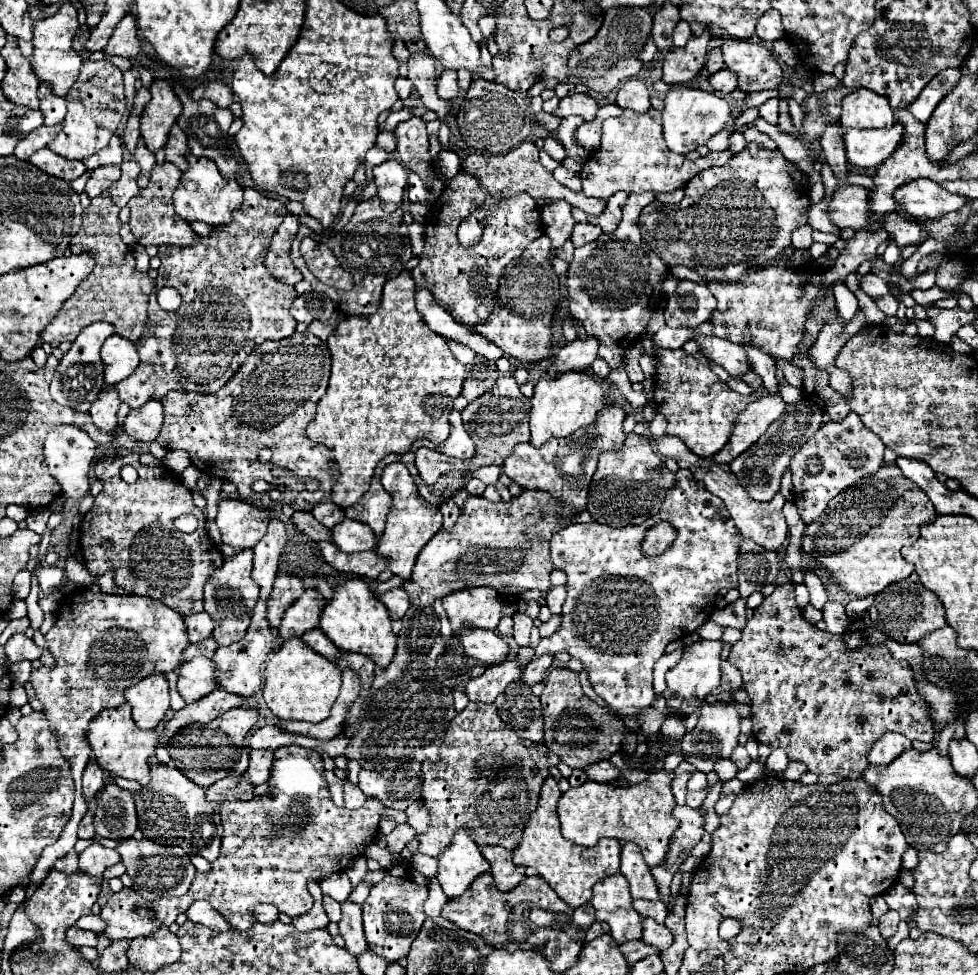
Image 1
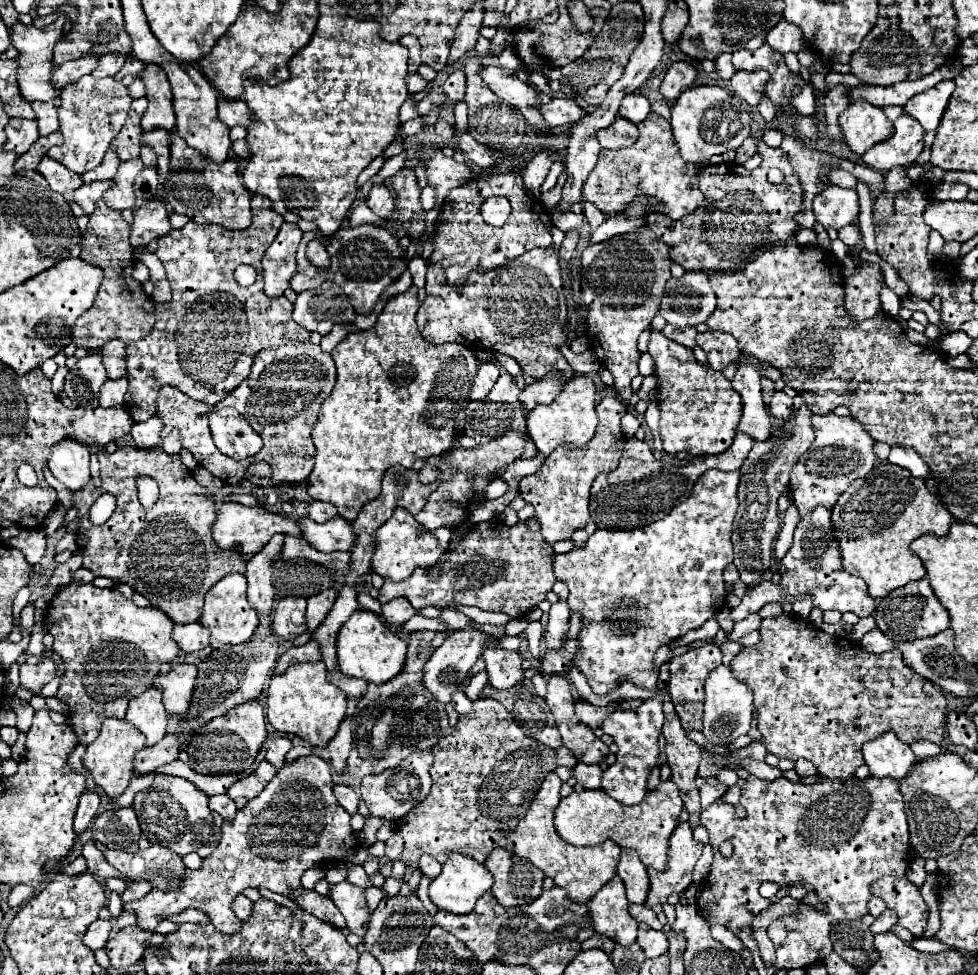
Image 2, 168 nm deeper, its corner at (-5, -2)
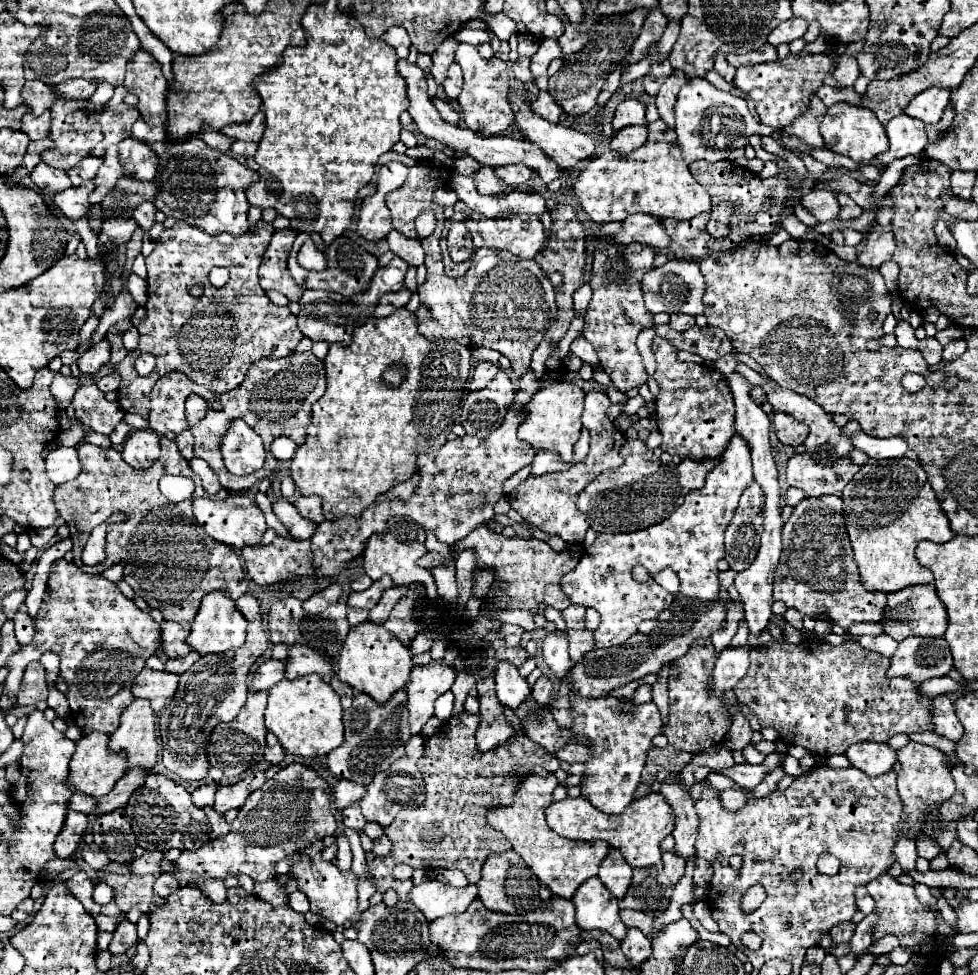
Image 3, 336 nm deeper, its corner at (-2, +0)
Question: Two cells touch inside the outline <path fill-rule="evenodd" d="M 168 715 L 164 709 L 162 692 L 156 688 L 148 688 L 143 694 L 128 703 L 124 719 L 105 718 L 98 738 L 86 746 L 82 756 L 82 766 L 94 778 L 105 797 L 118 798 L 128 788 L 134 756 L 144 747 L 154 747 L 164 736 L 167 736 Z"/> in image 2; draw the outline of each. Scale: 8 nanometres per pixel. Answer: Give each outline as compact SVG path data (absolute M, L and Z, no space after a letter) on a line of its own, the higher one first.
M150 687L130 700L124 720L140 731L145 739L145 747L154 747L167 736L168 715L164 709L162 692Z
M105 718L98 738L86 746L82 756L82 766L94 778L98 787L105 793L105 797L118 798L128 788L130 780L134 778L131 773L134 756L145 747L145 739L139 730L131 727L124 719Z

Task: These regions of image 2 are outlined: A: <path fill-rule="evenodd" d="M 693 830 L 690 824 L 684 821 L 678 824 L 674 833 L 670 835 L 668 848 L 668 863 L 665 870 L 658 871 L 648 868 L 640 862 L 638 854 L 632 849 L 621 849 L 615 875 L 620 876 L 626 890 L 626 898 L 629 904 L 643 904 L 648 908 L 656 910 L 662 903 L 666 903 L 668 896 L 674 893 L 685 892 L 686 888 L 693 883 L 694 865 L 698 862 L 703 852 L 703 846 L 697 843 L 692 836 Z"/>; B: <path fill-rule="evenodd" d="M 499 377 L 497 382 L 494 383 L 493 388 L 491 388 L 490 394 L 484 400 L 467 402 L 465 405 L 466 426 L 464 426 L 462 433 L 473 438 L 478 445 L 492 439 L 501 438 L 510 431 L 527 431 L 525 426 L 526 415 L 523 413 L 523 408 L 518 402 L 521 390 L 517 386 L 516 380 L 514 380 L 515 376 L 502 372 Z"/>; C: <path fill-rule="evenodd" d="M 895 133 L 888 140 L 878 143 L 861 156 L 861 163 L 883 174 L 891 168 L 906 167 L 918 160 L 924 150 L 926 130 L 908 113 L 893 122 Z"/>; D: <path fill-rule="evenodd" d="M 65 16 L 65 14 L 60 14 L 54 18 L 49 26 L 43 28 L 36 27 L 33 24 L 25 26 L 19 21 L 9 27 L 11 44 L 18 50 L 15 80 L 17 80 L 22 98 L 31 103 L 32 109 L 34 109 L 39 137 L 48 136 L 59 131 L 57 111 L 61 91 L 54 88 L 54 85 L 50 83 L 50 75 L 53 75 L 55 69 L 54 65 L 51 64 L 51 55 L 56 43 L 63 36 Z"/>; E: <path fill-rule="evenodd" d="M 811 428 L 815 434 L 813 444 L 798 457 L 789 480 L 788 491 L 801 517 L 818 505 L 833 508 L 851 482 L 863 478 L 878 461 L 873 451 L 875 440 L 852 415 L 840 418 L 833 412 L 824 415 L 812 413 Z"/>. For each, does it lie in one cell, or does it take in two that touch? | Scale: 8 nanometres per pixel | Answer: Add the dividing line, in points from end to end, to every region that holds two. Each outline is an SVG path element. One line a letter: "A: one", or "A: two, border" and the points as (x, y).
A: two, border (647, 872), (649, 887), (643, 903)
B: one
C: one
D: two, border (58, 98), (36, 100), (31, 103)
E: one

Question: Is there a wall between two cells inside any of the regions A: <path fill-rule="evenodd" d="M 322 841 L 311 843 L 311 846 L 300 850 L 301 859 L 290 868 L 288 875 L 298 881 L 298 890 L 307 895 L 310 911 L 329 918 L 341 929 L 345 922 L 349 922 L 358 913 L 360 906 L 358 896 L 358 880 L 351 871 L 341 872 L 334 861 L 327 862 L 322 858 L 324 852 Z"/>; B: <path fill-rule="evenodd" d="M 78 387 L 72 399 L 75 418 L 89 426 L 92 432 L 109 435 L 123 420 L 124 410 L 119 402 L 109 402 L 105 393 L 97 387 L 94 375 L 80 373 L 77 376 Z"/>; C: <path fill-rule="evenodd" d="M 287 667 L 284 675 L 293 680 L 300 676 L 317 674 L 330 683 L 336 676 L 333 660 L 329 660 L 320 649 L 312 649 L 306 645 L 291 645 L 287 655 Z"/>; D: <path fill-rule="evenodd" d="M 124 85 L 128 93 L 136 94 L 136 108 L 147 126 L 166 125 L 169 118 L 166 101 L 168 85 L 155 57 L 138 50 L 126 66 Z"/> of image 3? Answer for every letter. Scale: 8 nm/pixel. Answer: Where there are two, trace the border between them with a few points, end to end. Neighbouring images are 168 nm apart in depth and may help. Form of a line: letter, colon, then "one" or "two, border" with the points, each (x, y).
A: one
B: one
C: one
D: one

